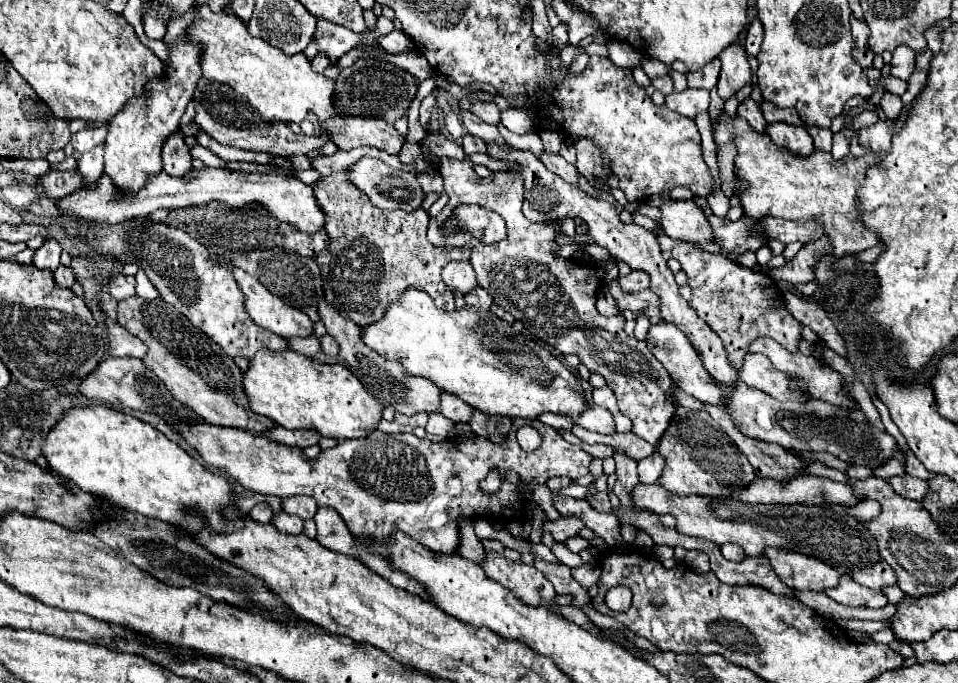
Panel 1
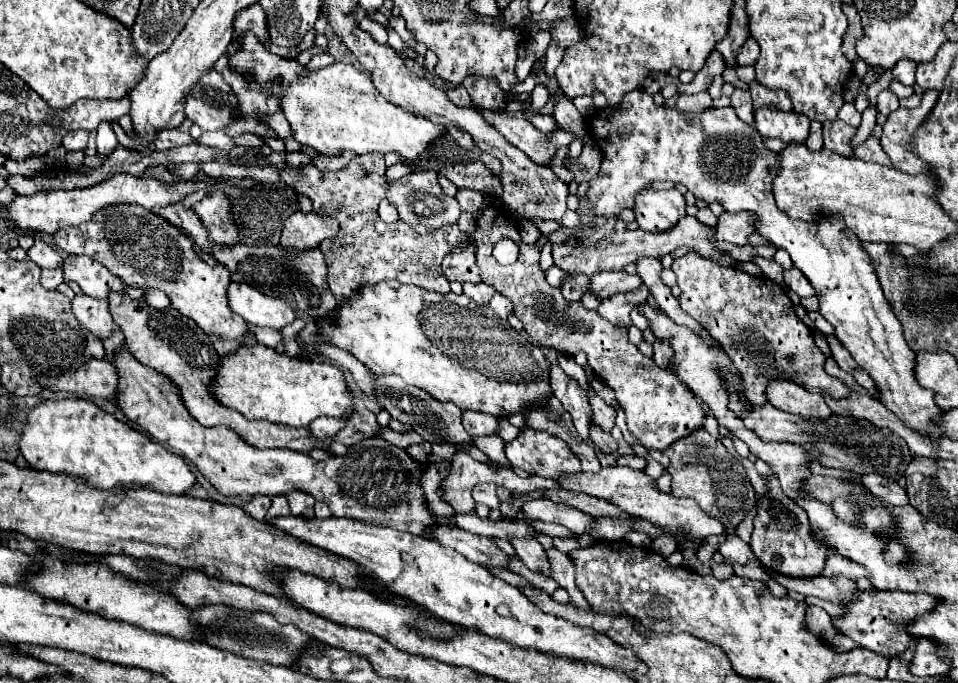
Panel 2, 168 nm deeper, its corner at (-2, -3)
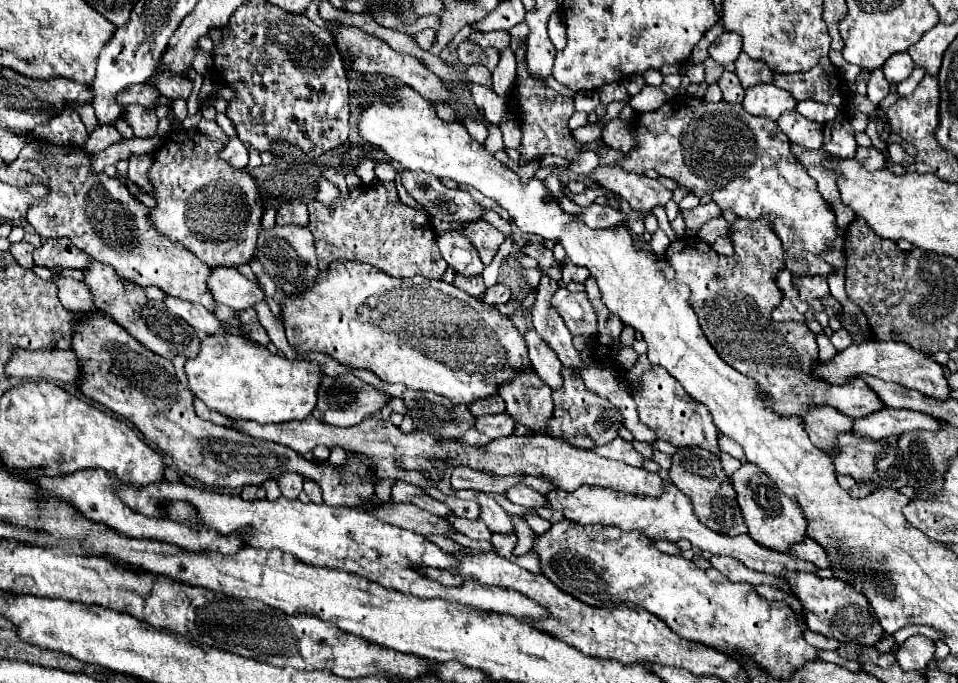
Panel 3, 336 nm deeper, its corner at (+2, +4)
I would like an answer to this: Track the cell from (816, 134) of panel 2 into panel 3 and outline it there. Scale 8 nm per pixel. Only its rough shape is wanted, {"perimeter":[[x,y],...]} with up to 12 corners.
{"perimeter":[[796,110],[784,112],[778,126],[790,142],[806,150],[822,146],[822,124]]}

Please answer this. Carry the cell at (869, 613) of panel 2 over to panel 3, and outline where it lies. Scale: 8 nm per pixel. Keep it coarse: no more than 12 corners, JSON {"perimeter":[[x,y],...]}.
{"perimeter":[[782,572],[808,630],[874,646],[868,600],[836,578]]}

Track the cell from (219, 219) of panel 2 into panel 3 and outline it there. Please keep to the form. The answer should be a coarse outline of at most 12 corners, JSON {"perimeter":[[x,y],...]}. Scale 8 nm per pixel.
{"perimeter":[[168,132],[148,222],[210,268],[256,258],[256,180]]}

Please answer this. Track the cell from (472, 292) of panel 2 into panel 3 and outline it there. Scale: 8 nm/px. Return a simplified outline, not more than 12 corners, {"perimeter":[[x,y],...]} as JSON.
{"perimeter":[[454,276],[454,286],[470,296],[482,294],[482,276]]}

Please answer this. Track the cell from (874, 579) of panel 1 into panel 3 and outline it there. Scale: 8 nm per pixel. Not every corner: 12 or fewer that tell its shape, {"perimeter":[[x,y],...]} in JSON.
{"perimeter":[[814,540],[790,546],[790,554],[826,568],[826,552]]}

